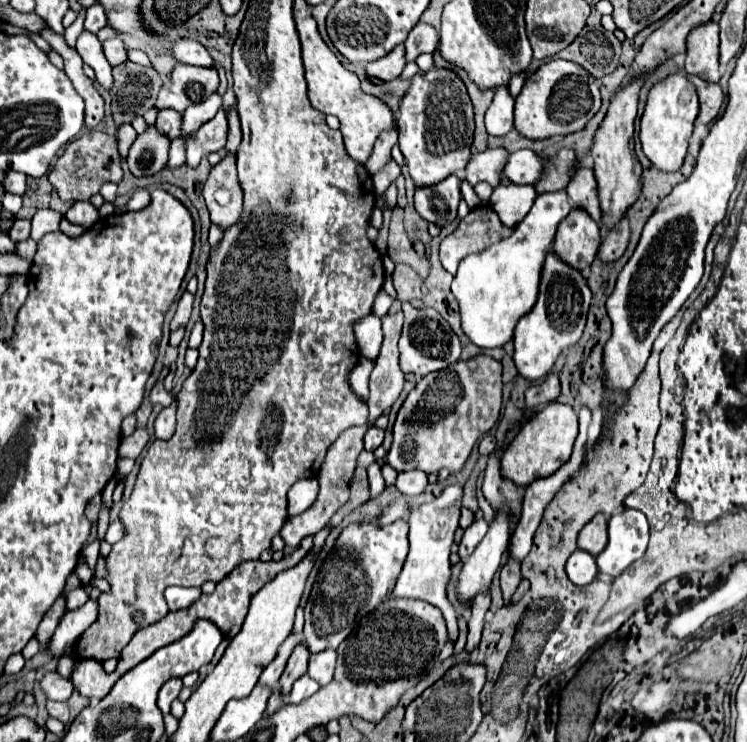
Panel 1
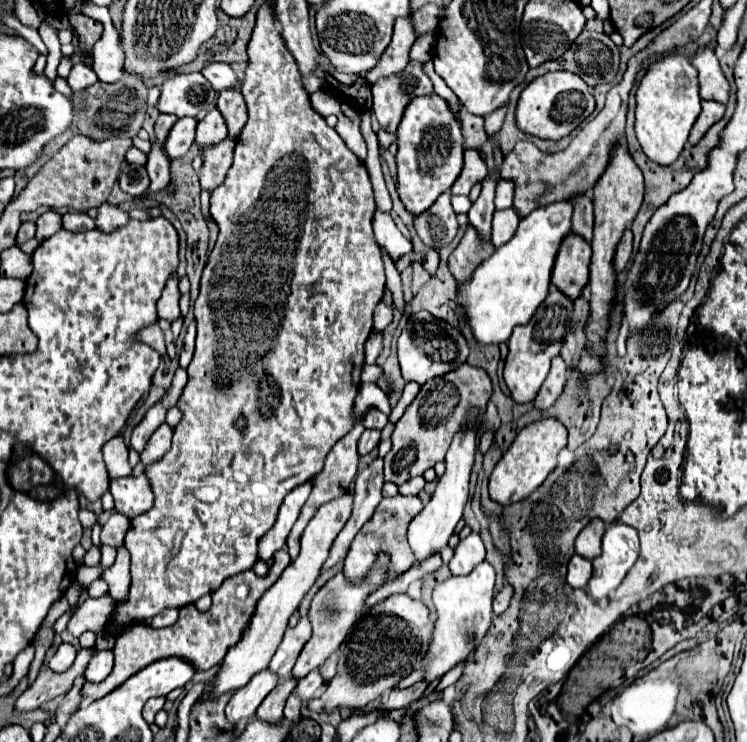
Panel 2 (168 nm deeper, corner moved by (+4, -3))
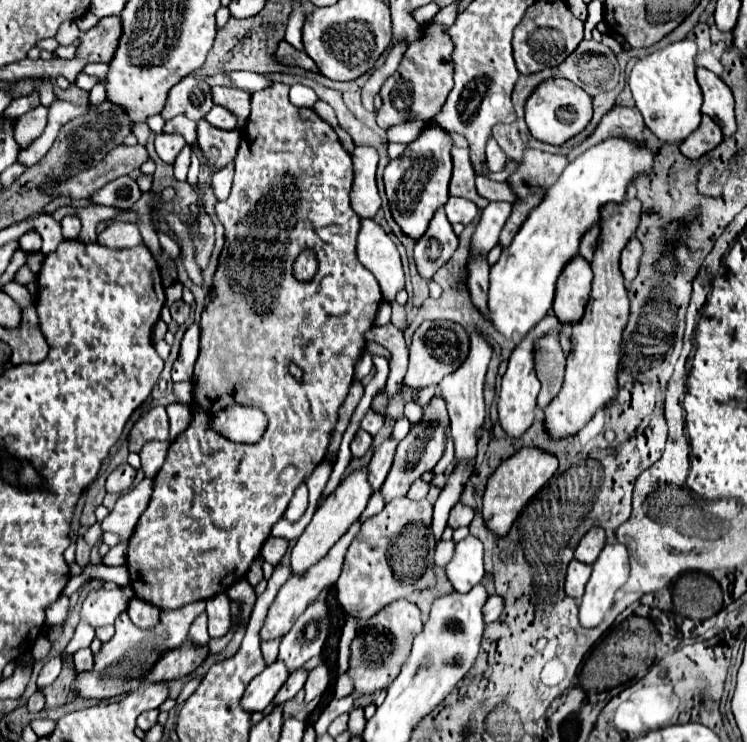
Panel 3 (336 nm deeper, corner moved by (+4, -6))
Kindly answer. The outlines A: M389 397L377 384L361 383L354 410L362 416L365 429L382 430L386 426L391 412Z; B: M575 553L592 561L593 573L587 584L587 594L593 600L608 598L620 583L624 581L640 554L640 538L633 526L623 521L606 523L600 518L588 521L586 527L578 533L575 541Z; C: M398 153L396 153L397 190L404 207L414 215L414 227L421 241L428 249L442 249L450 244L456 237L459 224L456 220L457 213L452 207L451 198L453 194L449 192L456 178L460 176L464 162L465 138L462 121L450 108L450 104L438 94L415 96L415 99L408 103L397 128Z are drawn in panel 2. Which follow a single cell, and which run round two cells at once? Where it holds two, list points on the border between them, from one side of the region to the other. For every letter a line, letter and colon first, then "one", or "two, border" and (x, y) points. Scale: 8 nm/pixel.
A: two, border (362, 416), (371, 406), (378, 407), (387, 416)
B: two, border (607, 523), (601, 538), (601, 551), (591, 560)
C: two, border (448, 191), (444, 191), (426, 210), (414, 215)

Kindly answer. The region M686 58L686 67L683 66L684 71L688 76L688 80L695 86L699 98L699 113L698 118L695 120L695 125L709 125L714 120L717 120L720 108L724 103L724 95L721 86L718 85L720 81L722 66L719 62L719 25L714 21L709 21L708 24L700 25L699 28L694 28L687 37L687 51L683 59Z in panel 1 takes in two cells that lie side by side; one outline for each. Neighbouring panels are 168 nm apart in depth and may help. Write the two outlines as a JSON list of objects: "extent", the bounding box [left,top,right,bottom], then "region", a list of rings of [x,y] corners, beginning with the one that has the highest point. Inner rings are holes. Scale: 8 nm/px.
[{"extent":[686,21,722,84],"region":[[[714,21],[694,28],[687,37],[686,67],[687,76],[696,76],[703,81],[718,84],[722,66],[719,62],[719,25]]]},{"extent":[688,76,725,125],"region":[[[688,76],[688,80],[695,86],[699,98],[699,113],[695,125],[709,125],[717,120],[716,117],[725,101],[721,86],[703,81],[696,76]]]}]

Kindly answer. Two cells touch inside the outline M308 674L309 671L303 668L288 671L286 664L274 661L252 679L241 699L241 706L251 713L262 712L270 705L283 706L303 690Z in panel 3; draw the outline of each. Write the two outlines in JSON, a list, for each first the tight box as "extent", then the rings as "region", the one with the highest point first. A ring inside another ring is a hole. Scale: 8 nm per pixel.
[{"extent":[241,660,291,713],"region":[[[280,660],[268,665],[246,688],[241,699],[242,708],[251,713],[264,711],[271,705],[290,675],[291,671]]]},{"extent":[271,668,309,706],"region":[[[303,668],[291,672],[286,683],[284,683],[284,686],[282,686],[280,691],[278,691],[278,694],[276,694],[276,698],[272,700],[271,705],[283,706],[286,702],[291,701],[298,692],[303,690],[308,674],[309,671],[306,671]]]}]

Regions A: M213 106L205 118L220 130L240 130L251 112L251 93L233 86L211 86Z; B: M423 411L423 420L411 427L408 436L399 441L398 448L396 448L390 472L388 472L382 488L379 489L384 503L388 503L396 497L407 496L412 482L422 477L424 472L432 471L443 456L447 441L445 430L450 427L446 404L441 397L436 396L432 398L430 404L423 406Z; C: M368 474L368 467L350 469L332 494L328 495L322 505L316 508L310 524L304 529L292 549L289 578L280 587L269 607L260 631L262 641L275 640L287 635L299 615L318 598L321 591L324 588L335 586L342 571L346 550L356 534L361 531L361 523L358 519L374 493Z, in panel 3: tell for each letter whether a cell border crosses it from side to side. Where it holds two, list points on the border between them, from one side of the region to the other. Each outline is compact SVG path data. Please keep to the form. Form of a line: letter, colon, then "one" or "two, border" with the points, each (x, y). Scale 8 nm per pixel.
A: two, border (213, 104), (217, 103), (225, 106), (236, 117), (237, 127)
B: one
C: two, border (357, 519), (324, 556), (302, 572), (290, 573)

